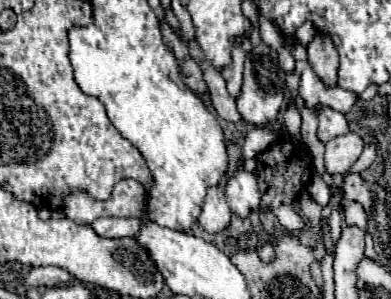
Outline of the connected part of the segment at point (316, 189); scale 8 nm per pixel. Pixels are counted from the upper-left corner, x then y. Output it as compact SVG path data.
M314 178L308 190L310 190L310 194L314 196L314 200L320 206L326 206L328 204L328 200L330 200L330 188L328 188L328 184L322 178Z

